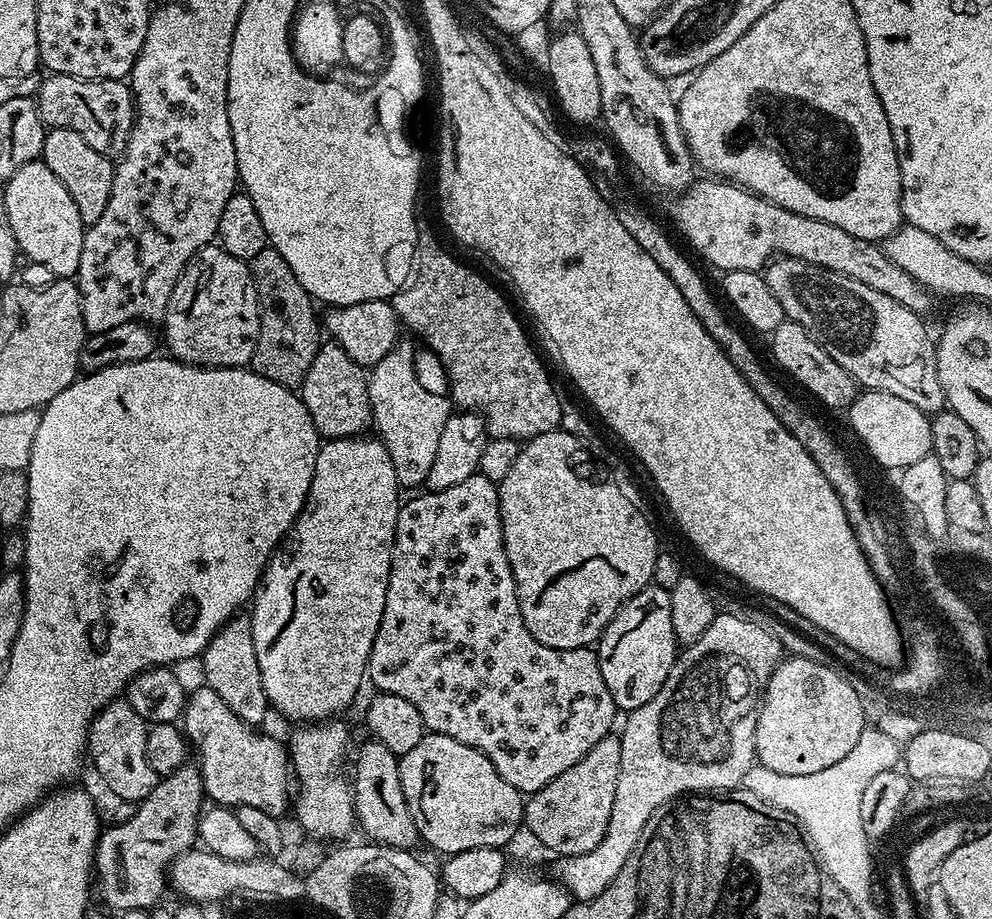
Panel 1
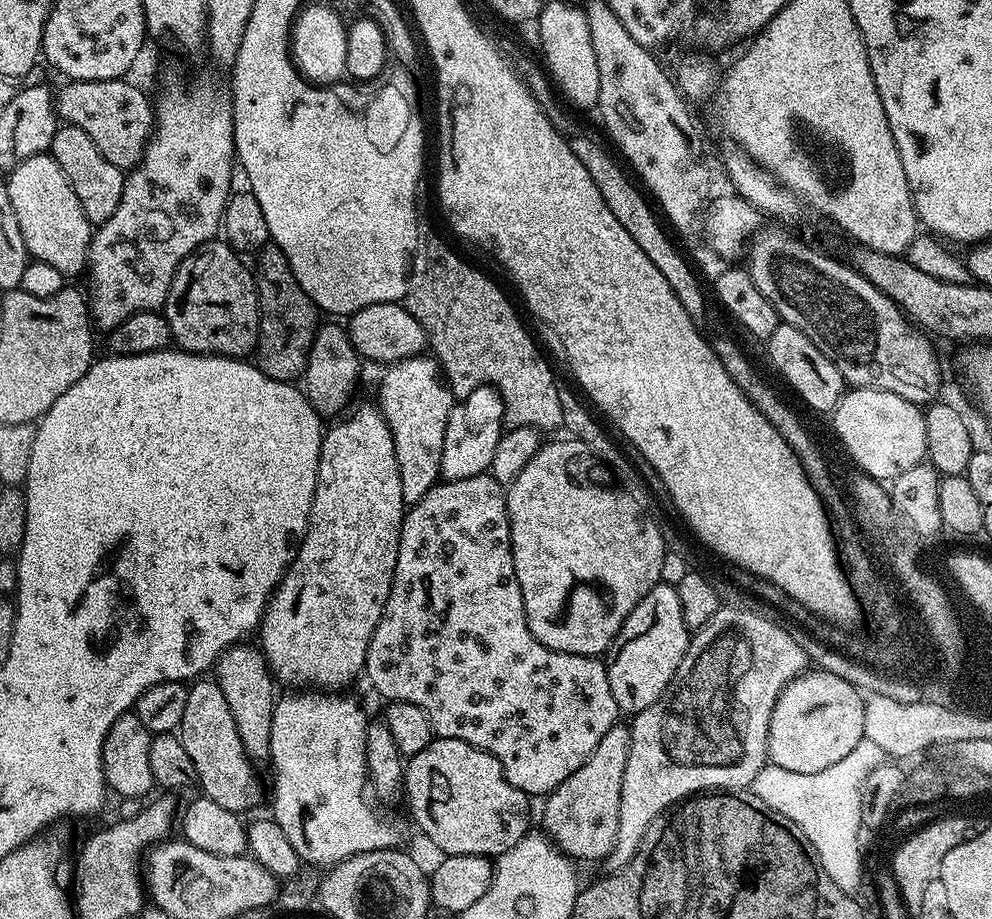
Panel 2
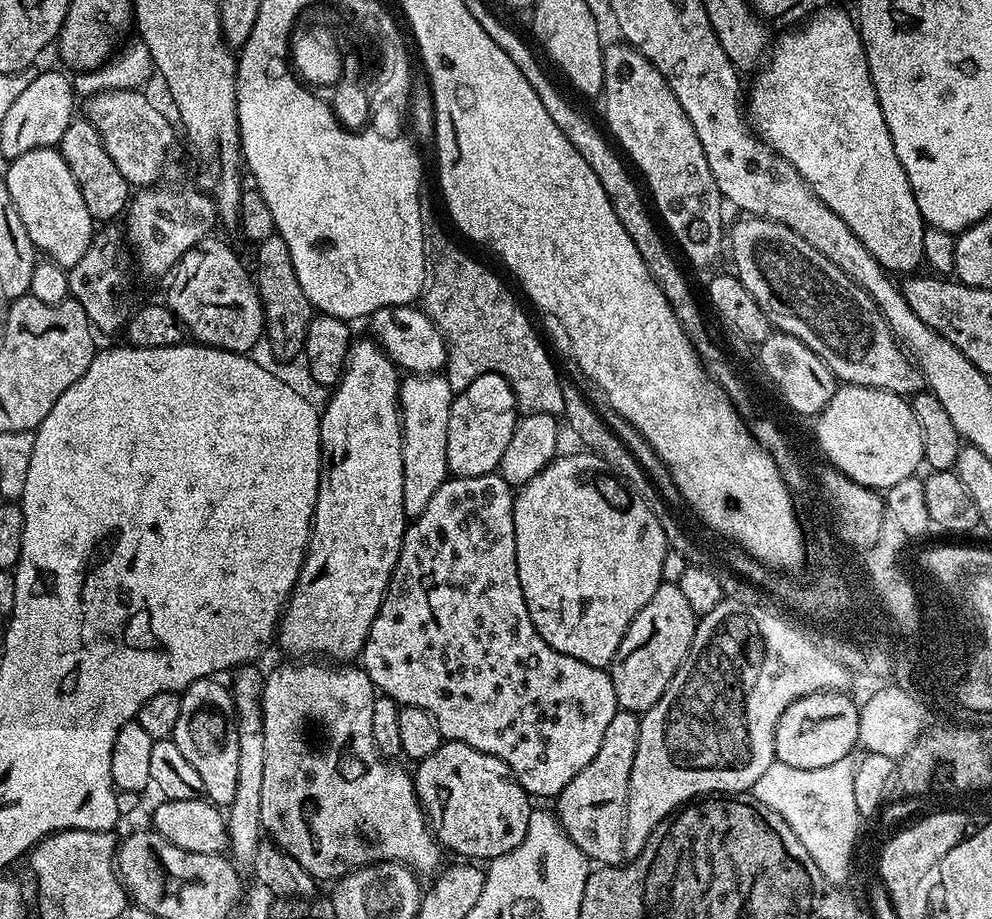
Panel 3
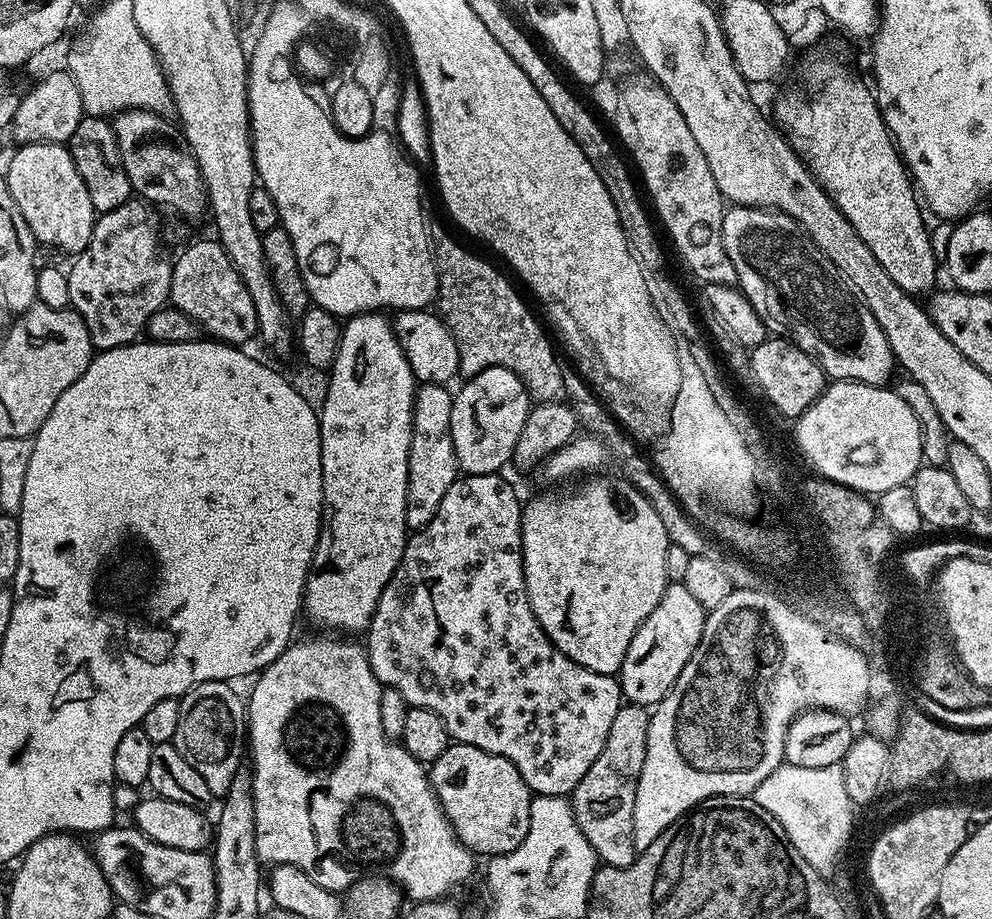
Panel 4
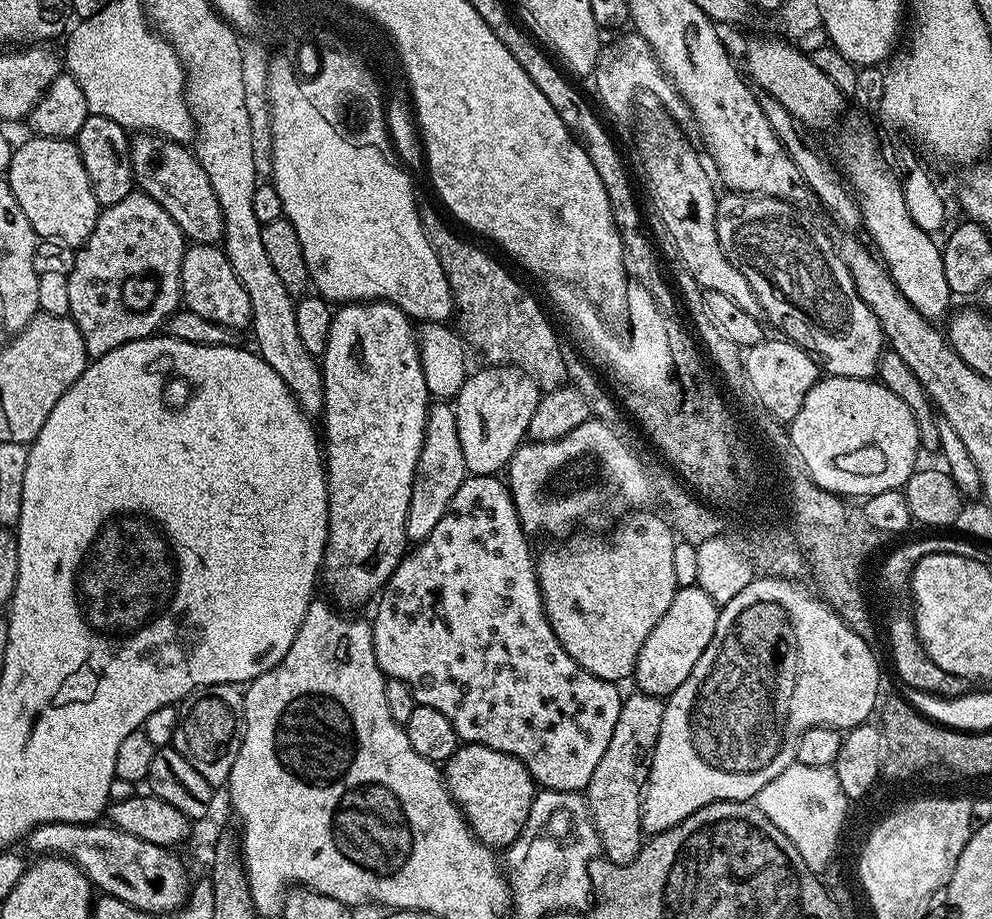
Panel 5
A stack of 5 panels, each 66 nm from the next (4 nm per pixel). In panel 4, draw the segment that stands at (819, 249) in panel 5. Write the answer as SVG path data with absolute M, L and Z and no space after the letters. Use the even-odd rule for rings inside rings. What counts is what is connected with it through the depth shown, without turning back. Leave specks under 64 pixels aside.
M729 207L722 222L722 242L730 262L734 262L736 284L754 310L758 310L769 333L791 340L820 365L825 377L832 380L856 380L859 384L881 386L889 383L888 379L892 371L897 371L898 365L886 342L886 334L882 334L882 326L874 322L874 314L860 303L830 258L798 230L798 225L786 213L770 208Z

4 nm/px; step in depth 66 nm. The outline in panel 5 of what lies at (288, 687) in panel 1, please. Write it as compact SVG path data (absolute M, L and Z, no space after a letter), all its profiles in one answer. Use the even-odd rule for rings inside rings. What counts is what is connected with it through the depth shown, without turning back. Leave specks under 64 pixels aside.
M384 300L337 307L332 313L322 371L322 440L326 445L328 478L328 545L324 551L322 580L328 583L329 590L345 609L356 610L359 604L371 601L383 589L410 548L406 514L410 510L410 490L414 486L418 454L424 449L430 407L413 321L398 306Z

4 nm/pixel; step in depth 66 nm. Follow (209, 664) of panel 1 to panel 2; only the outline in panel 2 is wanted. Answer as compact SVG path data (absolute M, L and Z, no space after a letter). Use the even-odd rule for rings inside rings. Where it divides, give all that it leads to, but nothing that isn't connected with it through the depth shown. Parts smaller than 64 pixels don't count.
M239 644L220 656L214 666L214 676L222 690L226 704L230 708L242 746L249 760L259 762L269 759L271 723L273 722L273 706L276 701L274 694L275 681L271 669L267 665L264 653L250 644Z

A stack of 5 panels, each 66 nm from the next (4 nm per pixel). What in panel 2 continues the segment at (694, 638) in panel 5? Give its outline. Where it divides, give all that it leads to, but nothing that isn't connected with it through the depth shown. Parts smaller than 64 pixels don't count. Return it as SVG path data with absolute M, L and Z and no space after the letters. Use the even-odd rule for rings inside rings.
M663 582L655 584L636 603L634 610L630 610L626 622L622 622L614 642L606 653L610 694L614 694L614 702L621 713L635 714L654 706L654 702L658 702L660 695L670 686L670 682L686 654L689 639L690 629L682 618L682 602L678 602L676 586Z

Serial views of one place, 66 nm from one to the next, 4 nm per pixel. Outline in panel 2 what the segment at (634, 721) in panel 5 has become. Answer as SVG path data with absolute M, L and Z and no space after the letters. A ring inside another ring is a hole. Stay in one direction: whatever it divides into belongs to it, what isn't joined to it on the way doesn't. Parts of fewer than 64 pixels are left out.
M617 722L598 742L594 754L566 782L549 792L544 804L544 828L553 844L573 861L603 861L612 852L620 832L622 806L622 774L626 774L626 758L630 758L631 727Z

